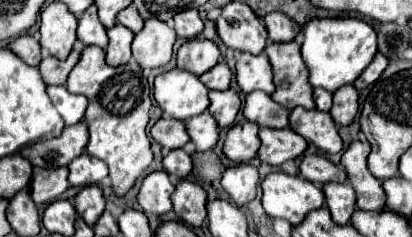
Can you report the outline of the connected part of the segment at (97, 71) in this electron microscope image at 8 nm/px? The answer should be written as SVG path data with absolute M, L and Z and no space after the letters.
M89 45L83 49L79 63L69 73L67 89L89 99L85 111L85 121L89 125L87 153L107 163L113 191L117 197L123 197L153 161L151 143L145 133L151 111L151 91L141 67L135 61L121 67L109 67L105 63L105 51Z

